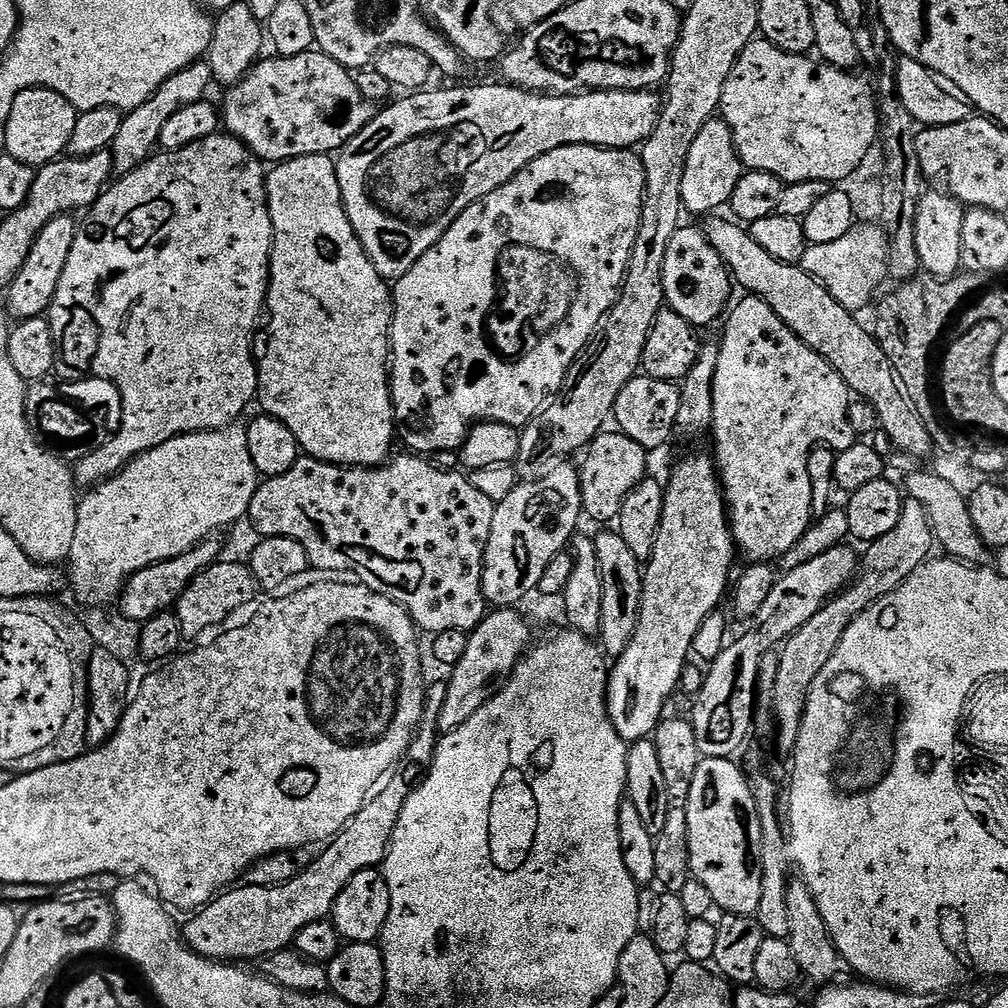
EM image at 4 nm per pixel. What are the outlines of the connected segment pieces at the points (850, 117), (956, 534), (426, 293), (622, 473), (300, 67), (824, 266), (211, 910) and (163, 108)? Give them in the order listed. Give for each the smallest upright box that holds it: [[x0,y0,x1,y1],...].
[[719,38,881,185],[904,472,991,567],[390,144,646,454],[578,430,649,520],[222,50,378,166],[800,222,889,314],[182,726,438,962],[110,59,213,177]]

